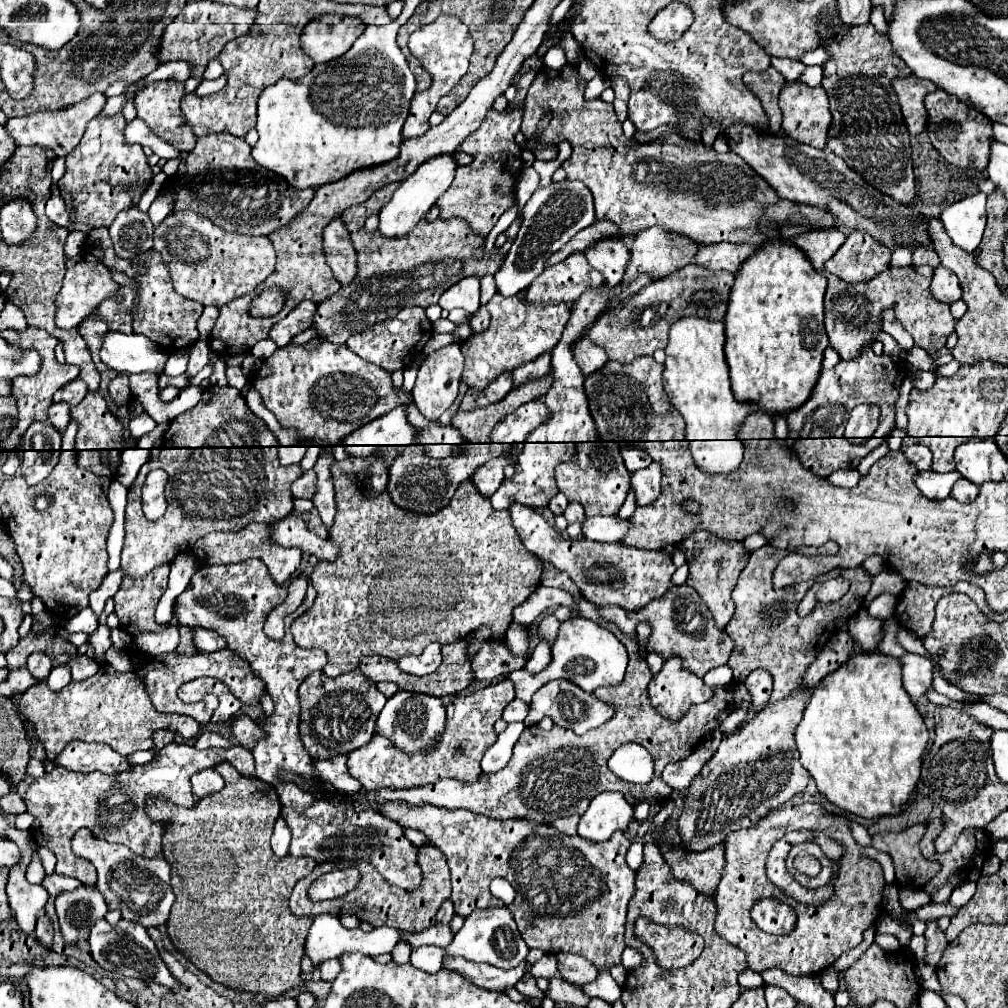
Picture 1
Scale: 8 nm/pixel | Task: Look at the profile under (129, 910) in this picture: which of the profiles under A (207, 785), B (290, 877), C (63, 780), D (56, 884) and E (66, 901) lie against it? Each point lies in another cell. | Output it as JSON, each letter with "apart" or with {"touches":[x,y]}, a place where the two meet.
{"A":"apart","B":{"touches":[170,885]},"C":{"touches":[106,841]},"D":"apart","E":{"touches":[103,896]}}

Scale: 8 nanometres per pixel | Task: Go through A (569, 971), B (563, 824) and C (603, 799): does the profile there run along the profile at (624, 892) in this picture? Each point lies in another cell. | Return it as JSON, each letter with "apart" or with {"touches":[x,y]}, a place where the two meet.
{"A":{"touches":[580,955]},"B":{"touches":[561,831]},"C":{"touches":[601,841]}}

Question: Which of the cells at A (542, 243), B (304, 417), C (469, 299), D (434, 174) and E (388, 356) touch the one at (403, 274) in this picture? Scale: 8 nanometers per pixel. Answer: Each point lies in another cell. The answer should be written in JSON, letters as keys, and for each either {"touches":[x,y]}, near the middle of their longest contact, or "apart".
{"A":{"touches":[500,264]},"B":{"touches":[330,341]},"C":{"touches":[455,283]},"D":{"touches":[399,237]},"E":{"touches":[370,325]}}

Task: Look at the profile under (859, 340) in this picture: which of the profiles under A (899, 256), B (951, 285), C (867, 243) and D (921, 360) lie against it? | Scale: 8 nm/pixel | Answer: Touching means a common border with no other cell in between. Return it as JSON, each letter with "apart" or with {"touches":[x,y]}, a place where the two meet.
{"A":{"touches":[899,266]},"B":{"touches":[932,294]},"C":{"touches":[855,281]},"D":{"touches":[924,350]}}

